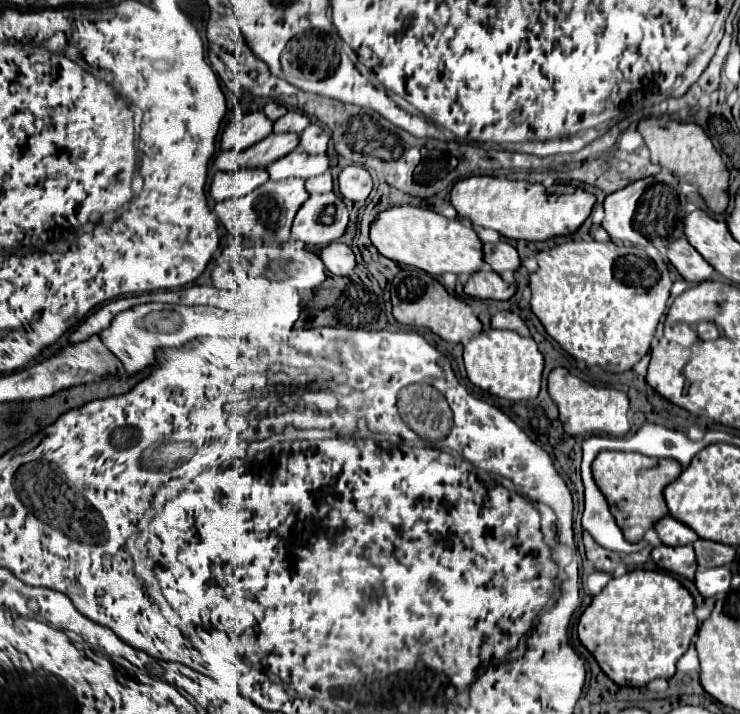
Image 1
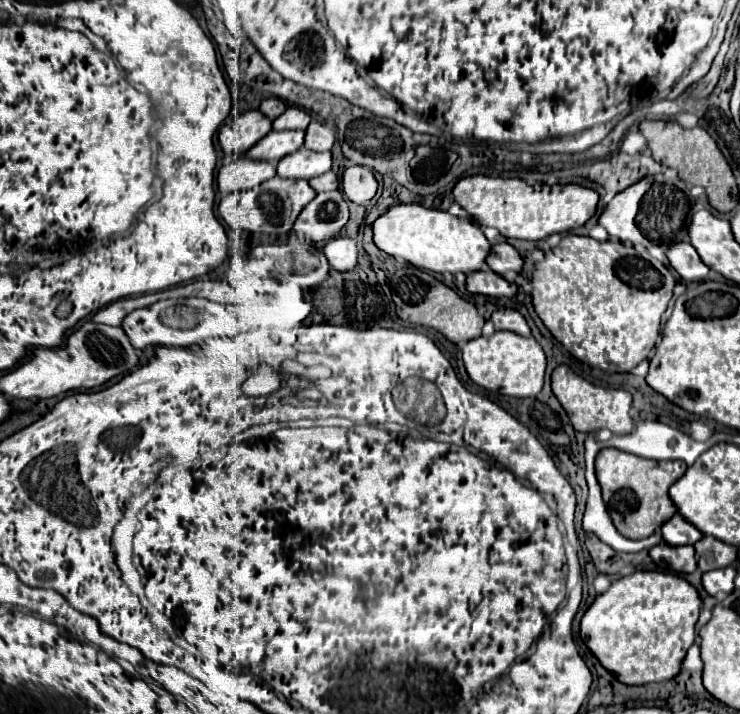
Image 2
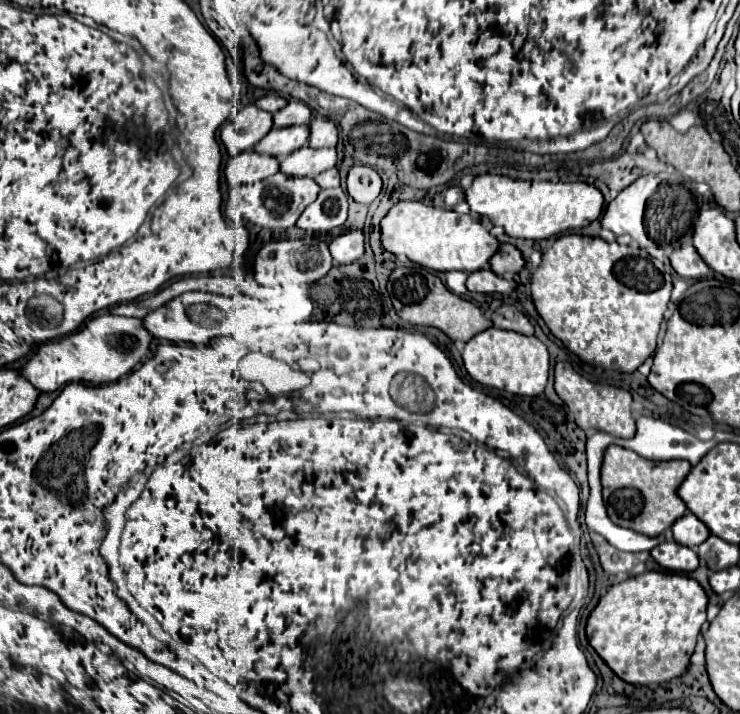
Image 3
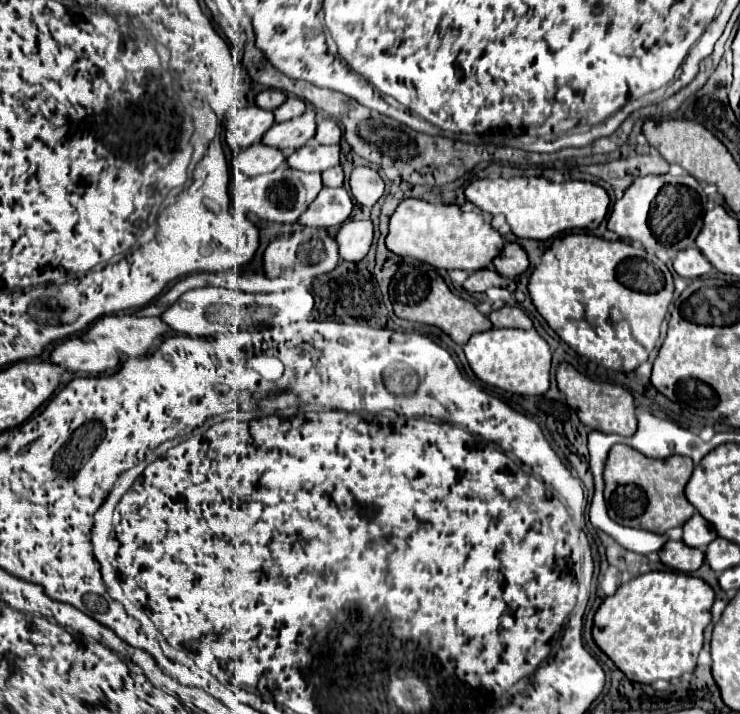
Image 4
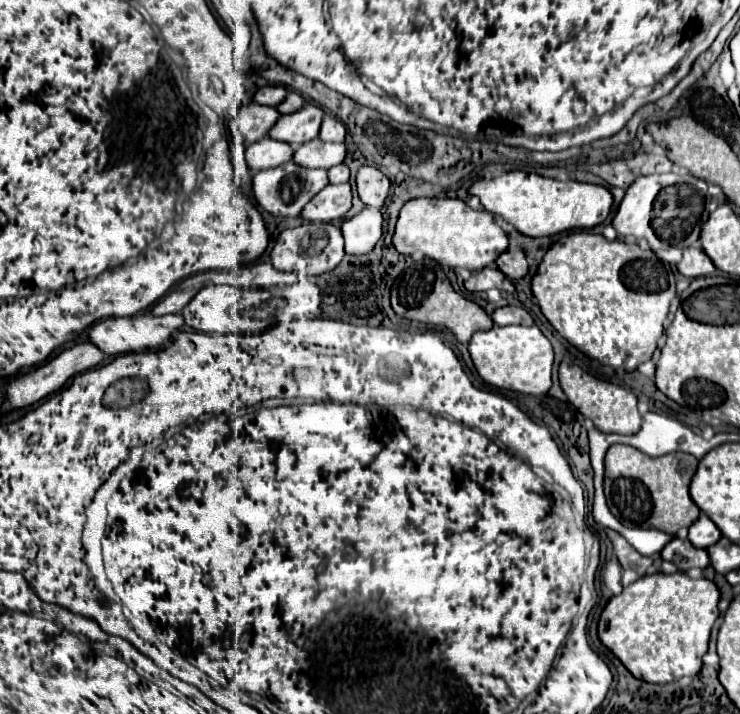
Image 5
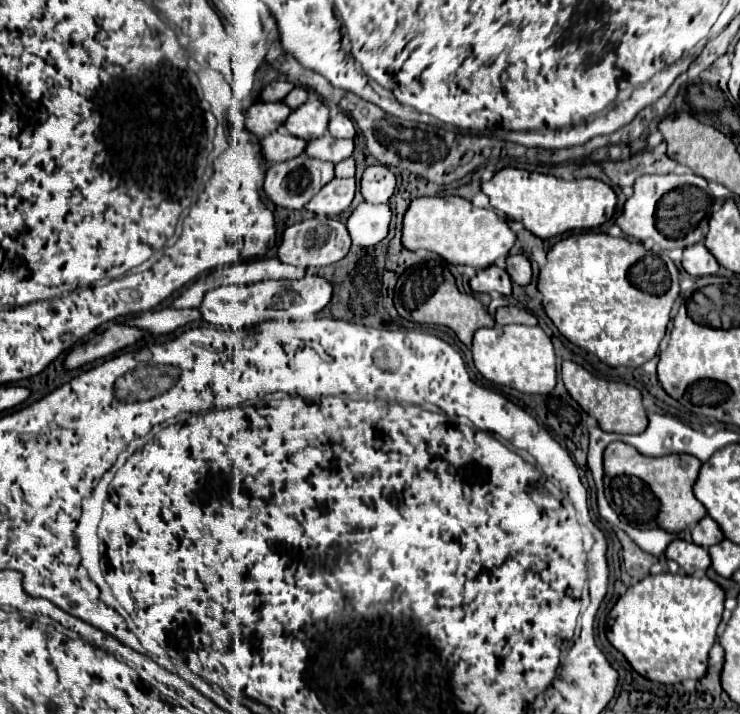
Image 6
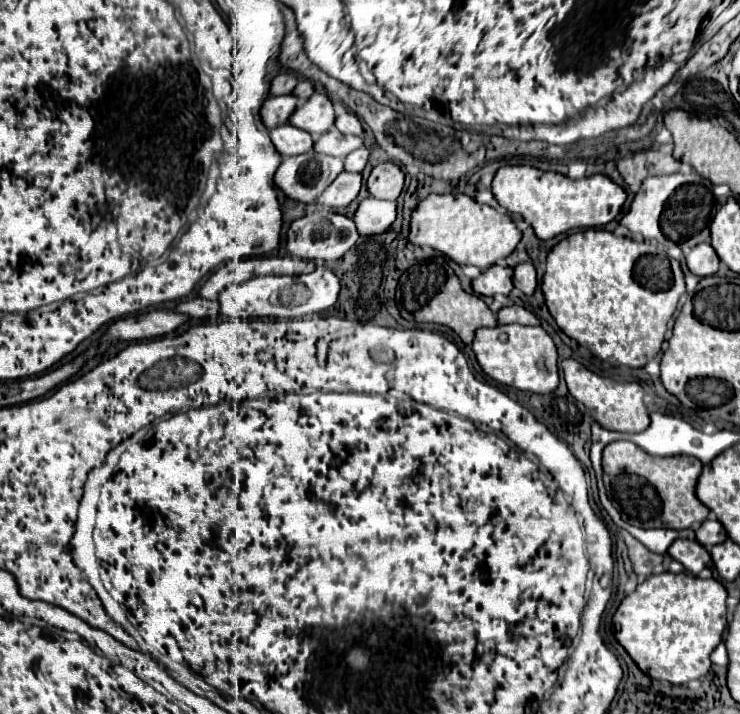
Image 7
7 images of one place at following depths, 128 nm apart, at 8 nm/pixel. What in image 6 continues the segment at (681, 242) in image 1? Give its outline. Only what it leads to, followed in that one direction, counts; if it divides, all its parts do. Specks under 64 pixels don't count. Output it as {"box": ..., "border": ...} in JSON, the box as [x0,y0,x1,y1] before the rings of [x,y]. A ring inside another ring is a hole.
{"box":[682,244,718,276],"border":[[[692,244],[688,248],[684,248],[684,256],[682,256],[682,266],[684,270],[694,276],[708,276],[708,274],[718,274],[718,262],[716,258],[708,252],[708,248],[704,244]]]}

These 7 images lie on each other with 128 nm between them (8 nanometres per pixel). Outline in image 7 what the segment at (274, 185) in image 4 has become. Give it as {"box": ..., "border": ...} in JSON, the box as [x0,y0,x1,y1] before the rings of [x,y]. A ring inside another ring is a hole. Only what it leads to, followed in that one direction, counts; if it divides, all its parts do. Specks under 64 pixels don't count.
{"box":[274,150,344,202],"border":[[[314,150],[286,158],[280,168],[276,170],[274,182],[282,192],[298,202],[314,202],[328,184],[344,170],[344,164],[340,158],[322,156],[318,158]]]}

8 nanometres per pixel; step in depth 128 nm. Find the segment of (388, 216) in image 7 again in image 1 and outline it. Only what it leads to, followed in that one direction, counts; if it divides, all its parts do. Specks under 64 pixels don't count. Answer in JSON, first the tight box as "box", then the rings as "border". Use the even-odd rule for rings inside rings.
{"box":[320,242,356,276],"border":[[[332,242],[328,246],[322,248],[320,252],[320,258],[324,262],[324,266],[332,272],[332,274],[338,274],[338,276],[348,276],[352,274],[354,266],[356,266],[356,260],[354,260],[354,252],[348,244],[344,242]]]}

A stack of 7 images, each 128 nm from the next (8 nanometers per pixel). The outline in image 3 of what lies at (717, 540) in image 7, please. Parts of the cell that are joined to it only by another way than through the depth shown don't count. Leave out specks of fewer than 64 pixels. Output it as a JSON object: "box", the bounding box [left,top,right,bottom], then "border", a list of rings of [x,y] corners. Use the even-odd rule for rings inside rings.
{"box":[672,514,710,550],"border":[[[684,514],[680,520],[676,520],[676,524],[672,526],[672,532],[674,532],[674,538],[680,542],[680,544],[684,544],[684,546],[688,546],[688,548],[692,548],[692,550],[696,550],[704,540],[708,540],[708,536],[710,536],[710,530],[706,528],[706,524],[704,522],[700,522],[694,514]]]}

